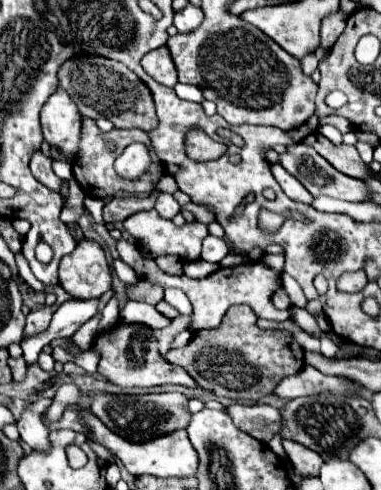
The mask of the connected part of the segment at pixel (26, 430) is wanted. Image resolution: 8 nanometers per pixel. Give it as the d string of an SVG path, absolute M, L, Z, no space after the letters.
M36 400L28 404L22 416L16 420L20 438L36 450L48 448L48 428L42 424L42 414L48 409L52 400Z

